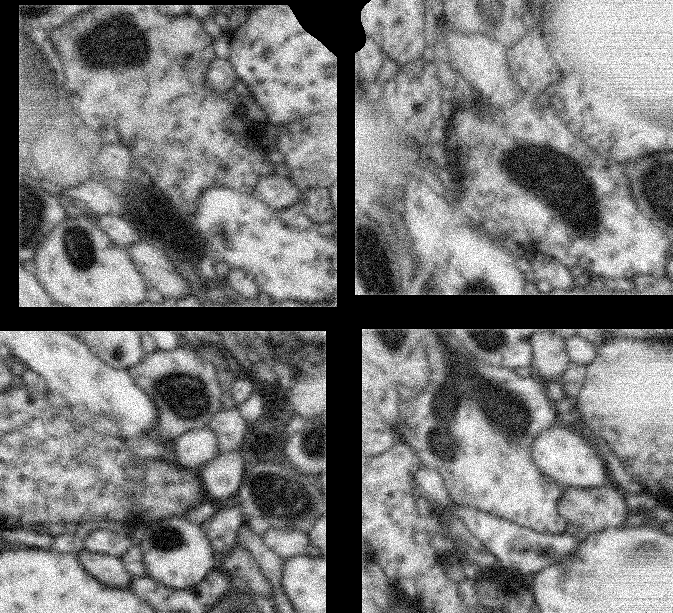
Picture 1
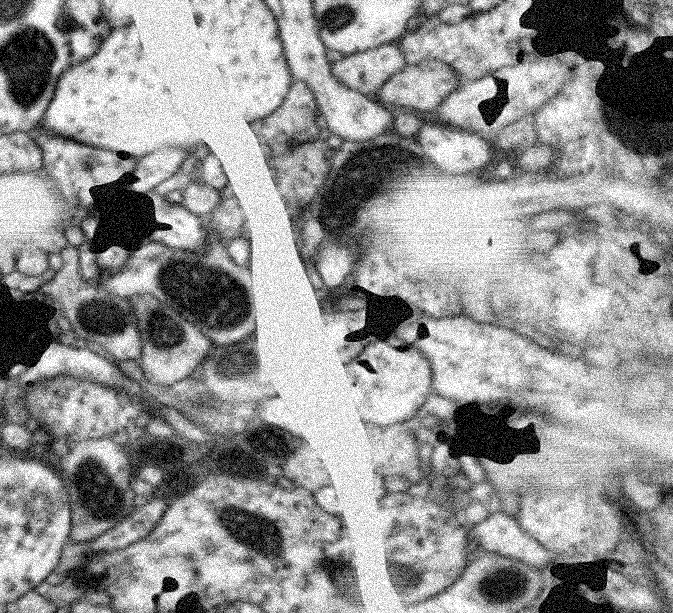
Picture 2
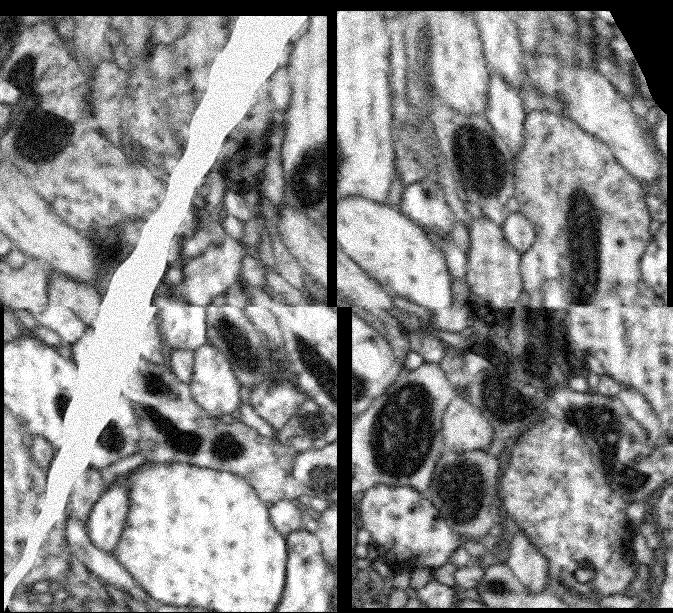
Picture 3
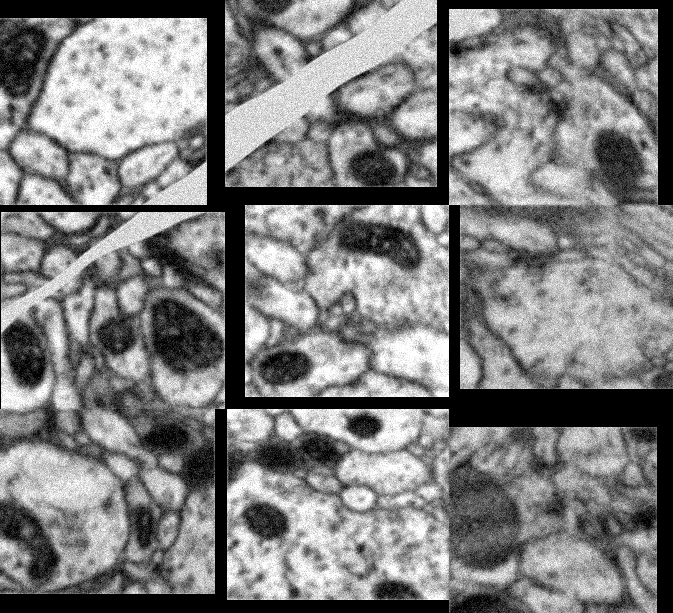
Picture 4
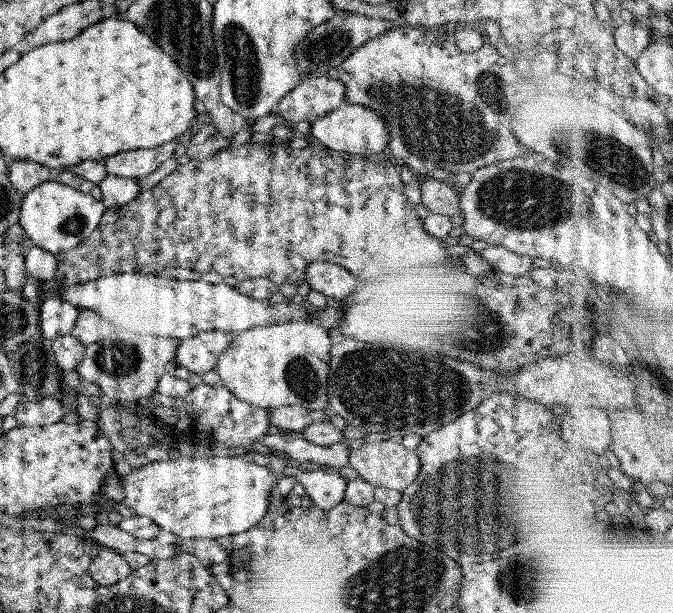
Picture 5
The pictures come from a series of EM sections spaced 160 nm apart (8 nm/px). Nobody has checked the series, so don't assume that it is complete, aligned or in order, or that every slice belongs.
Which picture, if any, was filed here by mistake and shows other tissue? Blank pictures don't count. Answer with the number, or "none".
none

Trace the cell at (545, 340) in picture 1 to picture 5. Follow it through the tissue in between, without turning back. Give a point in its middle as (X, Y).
(436, 195)

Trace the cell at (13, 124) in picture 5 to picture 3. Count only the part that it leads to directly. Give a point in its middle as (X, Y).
(199, 536)

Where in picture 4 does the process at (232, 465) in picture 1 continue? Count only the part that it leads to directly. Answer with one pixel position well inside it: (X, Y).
(60, 263)

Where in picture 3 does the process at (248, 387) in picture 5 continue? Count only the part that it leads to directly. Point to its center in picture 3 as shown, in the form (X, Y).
(389, 247)

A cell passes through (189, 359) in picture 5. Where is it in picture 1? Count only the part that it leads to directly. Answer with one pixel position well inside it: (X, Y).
(117, 343)

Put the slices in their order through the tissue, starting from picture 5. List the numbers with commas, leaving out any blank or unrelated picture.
5, 1, 4, 2, 3

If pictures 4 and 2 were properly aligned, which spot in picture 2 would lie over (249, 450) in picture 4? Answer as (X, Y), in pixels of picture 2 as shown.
(212, 455)

